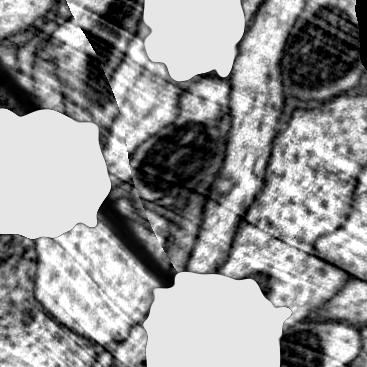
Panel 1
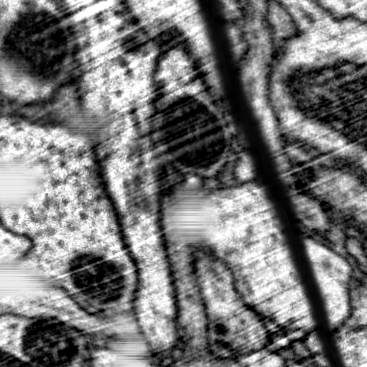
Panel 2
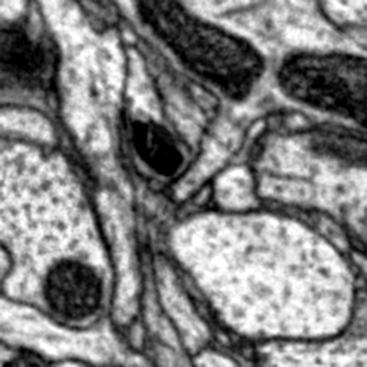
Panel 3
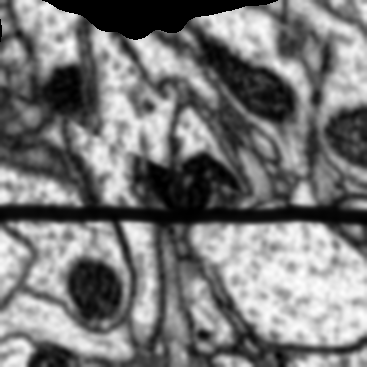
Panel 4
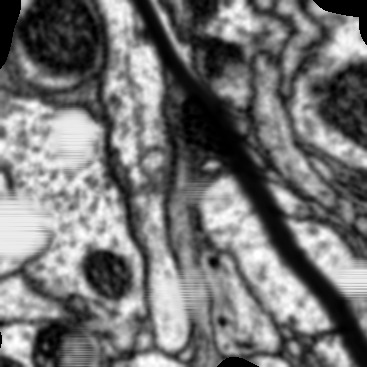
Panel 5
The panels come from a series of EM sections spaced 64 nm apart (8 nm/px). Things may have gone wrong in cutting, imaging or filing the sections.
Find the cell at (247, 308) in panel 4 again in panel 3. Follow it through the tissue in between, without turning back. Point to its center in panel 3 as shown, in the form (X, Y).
(266, 276)

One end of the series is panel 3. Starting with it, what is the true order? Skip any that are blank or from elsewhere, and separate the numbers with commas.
3, 4, 2, 5, 1

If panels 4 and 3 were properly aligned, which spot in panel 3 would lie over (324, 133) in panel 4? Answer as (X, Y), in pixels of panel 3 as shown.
(280, 76)

